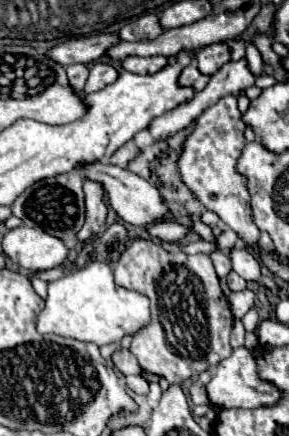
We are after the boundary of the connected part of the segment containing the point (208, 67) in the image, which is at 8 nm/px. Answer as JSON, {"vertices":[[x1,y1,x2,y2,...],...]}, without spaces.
{"vertices":[[211,44,211,48,201,48,199,52,195,52,195,60,197,60,197,68,201,74,205,76,213,76,221,64,227,60,229,48,225,44]]}

